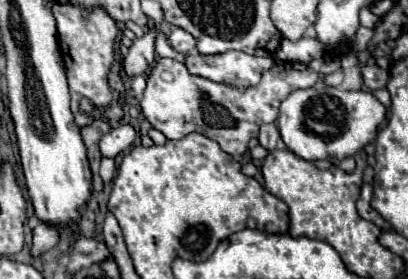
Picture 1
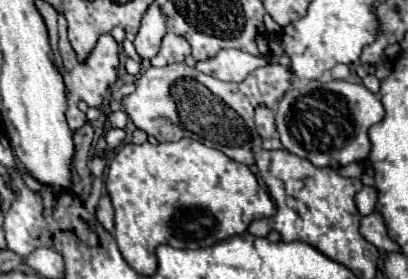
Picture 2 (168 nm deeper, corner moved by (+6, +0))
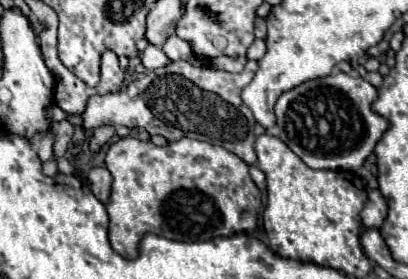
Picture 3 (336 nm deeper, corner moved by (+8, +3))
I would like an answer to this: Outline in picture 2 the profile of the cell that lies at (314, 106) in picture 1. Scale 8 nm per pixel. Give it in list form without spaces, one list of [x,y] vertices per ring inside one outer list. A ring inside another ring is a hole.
[[[306,81],[300,83],[306,87],[292,87],[290,91],[284,93],[284,97],[278,101],[278,111],[276,111],[276,131],[280,133],[282,145],[298,155],[306,157],[312,165],[316,167],[332,167],[338,169],[342,165],[348,165],[352,161],[362,161],[370,153],[370,141],[368,141],[368,129],[376,123],[382,121],[384,117],[384,107],[380,99],[370,93],[364,85],[348,83],[348,81]]]

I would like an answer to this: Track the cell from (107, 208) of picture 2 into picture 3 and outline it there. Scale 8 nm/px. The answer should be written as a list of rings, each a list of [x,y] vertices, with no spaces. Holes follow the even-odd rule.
[[[92,168],[88,172],[88,184],[90,184],[92,194],[102,204],[106,204],[108,196],[110,196],[110,186],[112,186],[112,174],[106,168]]]

